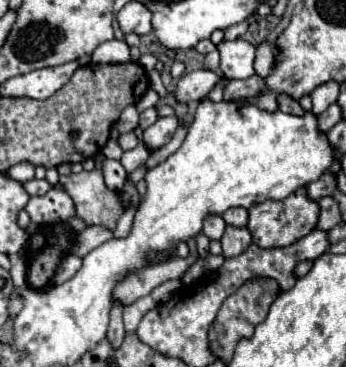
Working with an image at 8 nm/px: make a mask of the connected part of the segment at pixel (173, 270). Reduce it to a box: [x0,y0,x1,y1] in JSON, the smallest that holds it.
[114,239,198,305]

